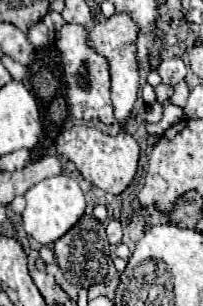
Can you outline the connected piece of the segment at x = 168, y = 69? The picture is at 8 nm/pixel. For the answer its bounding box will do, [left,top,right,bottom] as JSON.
[157,56,187,86]

